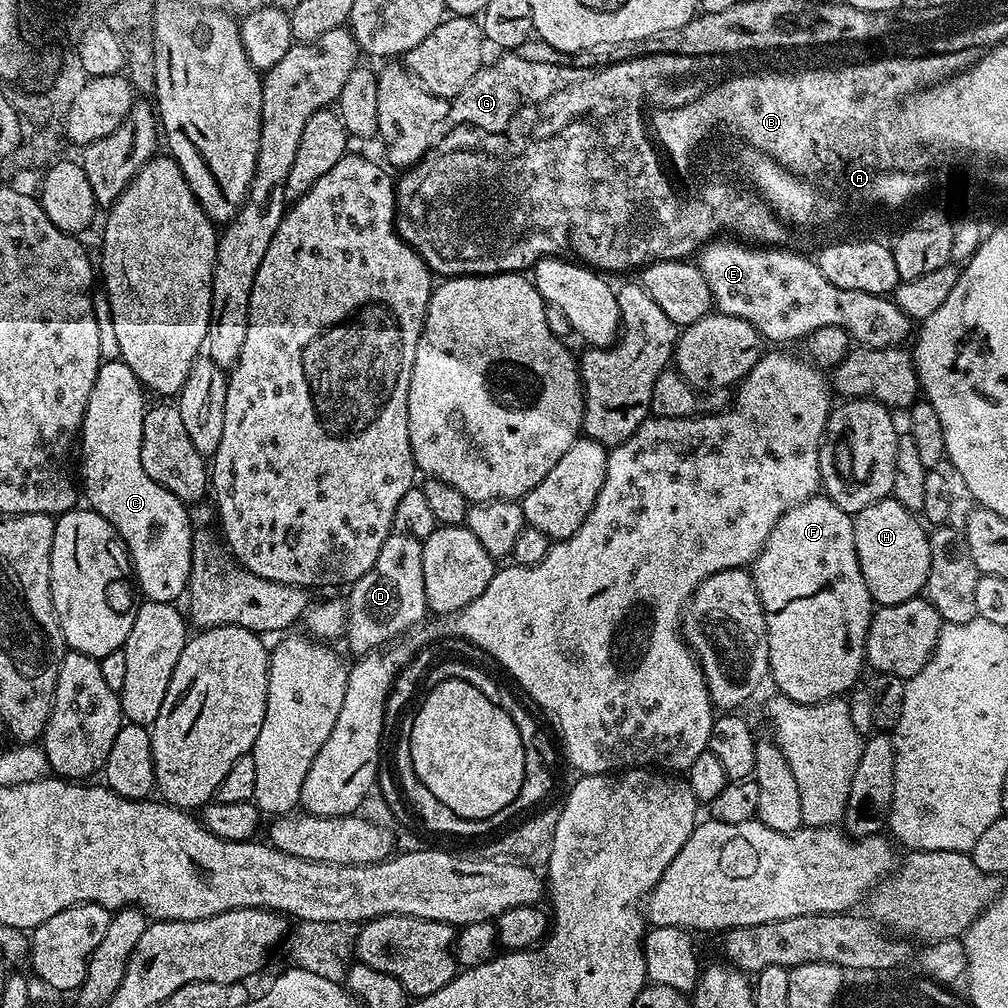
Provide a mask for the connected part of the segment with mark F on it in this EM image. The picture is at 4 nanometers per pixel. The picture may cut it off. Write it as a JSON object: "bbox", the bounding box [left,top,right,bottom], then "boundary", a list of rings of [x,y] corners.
{"bbox":[750,494,874,704],"boundary":[[[823,494],[814,495],[809,500],[791,508],[786,514],[782,514],[782,518],[778,518],[774,530],[770,530],[770,538],[766,538],[764,549],[756,555],[755,560],[750,565],[752,581],[758,590],[758,598],[764,607],[764,621],[768,631],[768,671],[770,680],[776,683],[775,691],[779,695],[790,698],[794,702],[817,704],[823,700],[834,700],[843,697],[857,687],[858,681],[856,679],[859,678],[860,671],[866,668],[864,651],[866,650],[866,638],[872,621],[874,601],[870,590],[866,586],[866,578],[862,578],[862,570],[858,566],[858,554],[854,546],[854,526],[852,522],[853,517],[849,513],[843,512],[833,500],[829,500]]]}

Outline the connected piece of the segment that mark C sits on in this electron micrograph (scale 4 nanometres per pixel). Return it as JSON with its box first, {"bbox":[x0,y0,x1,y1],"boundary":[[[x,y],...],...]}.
{"bbox":[78,360,194,604],"boundary":[[[124,360],[101,363],[78,437],[78,480],[87,507],[106,518],[124,541],[143,599],[171,604],[179,601],[188,587],[194,525],[184,501],[142,470],[143,395],[140,380]]]}

